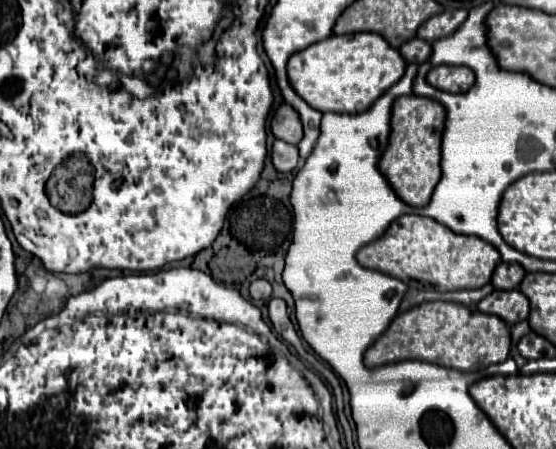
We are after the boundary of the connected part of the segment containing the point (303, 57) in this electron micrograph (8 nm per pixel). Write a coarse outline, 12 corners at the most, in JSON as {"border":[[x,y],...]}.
{"border":[[331,35],[289,59],[321,113],[363,113],[405,75],[381,35]]}

